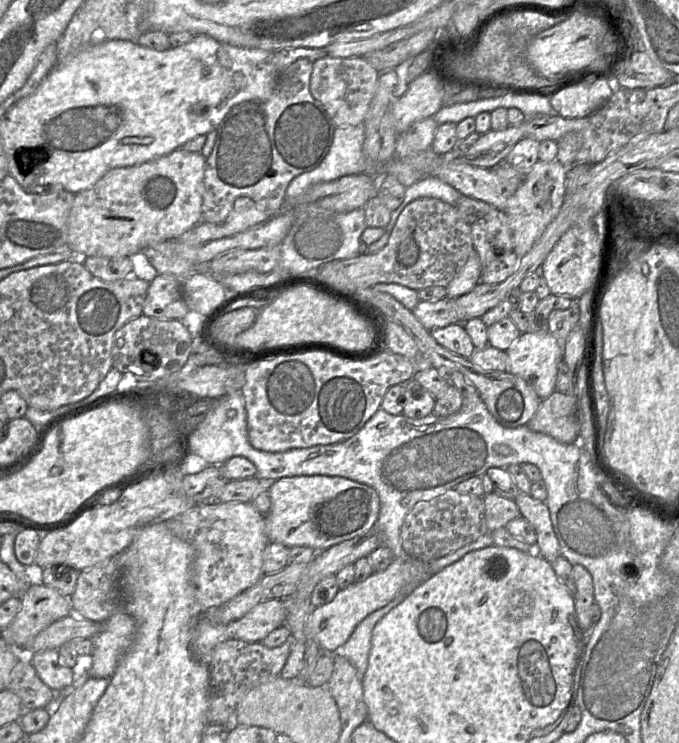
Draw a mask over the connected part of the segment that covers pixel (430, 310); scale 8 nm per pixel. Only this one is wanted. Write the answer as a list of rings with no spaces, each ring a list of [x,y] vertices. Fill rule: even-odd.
[[[446,296],[438,301],[420,300],[412,312],[423,327],[429,331],[455,324],[458,321],[454,299]]]

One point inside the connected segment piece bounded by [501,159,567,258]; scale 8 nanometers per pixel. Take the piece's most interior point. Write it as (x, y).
(536, 202)

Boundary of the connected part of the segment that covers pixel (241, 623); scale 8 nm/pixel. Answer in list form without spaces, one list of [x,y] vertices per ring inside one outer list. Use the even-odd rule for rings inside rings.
[[[269,599],[261,602],[231,624],[233,638],[261,642],[274,629],[284,625],[285,615],[284,600]]]

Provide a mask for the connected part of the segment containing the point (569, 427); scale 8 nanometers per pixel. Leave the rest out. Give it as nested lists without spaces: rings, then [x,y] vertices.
[[[555,390],[548,398],[541,400],[527,426],[561,443],[578,444],[580,425],[576,397]]]

